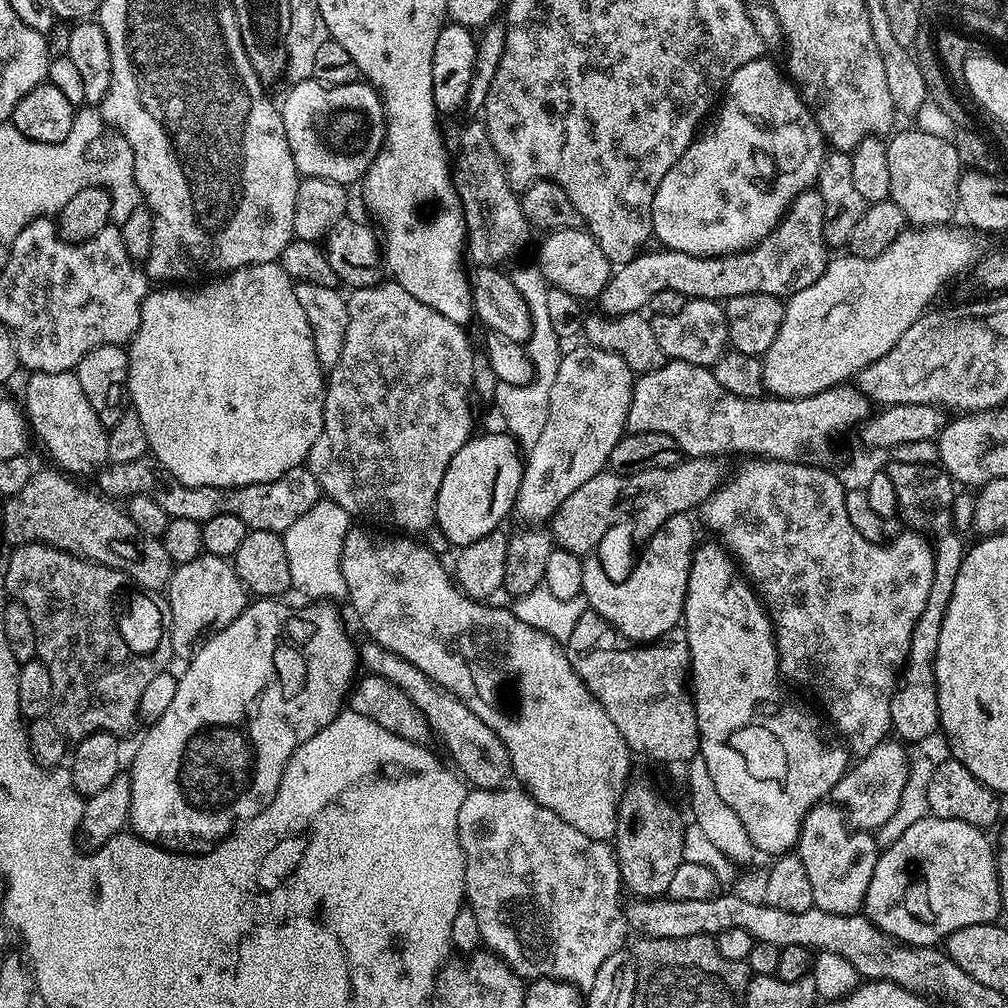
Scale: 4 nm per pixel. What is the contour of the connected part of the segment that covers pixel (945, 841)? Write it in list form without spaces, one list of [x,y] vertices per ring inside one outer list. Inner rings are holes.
[[[929,814],[922,817],[920,821],[913,822],[902,836],[888,848],[883,849],[880,857],[877,858],[874,874],[870,878],[870,886],[866,890],[866,898],[862,909],[863,915],[867,916],[874,926],[878,926],[892,939],[900,941],[901,944],[913,944],[919,948],[930,948],[939,945],[947,940],[954,930],[962,930],[962,926],[993,923],[1001,915],[1000,883],[996,873],[996,854],[993,841],[988,841],[984,836],[987,836],[985,829],[970,826],[970,822],[958,822],[954,818],[938,818]]]

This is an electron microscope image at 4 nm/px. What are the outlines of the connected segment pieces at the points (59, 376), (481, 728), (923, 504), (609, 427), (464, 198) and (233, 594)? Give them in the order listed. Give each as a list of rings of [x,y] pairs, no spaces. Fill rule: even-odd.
[[[75,371],[34,372],[24,384],[22,408],[31,431],[44,443],[57,469],[68,474],[92,472],[105,467],[108,458],[108,429],[98,418],[94,406],[86,402],[82,382]]]
[[[364,642],[363,645],[361,643],[358,648],[358,660],[363,667],[364,664],[368,667],[365,669],[371,675],[381,676],[394,682],[394,686],[401,688],[412,699],[414,706],[418,706],[418,710],[422,710],[422,714],[428,720],[428,725],[432,728],[433,737],[444,743],[445,750],[452,755],[452,760],[456,763],[455,771],[472,788],[497,790],[509,783],[512,776],[510,754],[506,750],[502,738],[498,734],[494,734],[494,730],[490,730],[490,726],[486,726],[486,722],[482,722],[482,718],[478,718],[478,714],[474,714],[474,710],[467,708],[458,697],[450,694],[442,686],[438,686],[433,680],[426,678],[426,674],[422,674],[422,670],[418,670],[418,666],[406,662],[406,658],[386,650],[380,644]]]
[[[892,460],[889,465],[886,471],[892,483],[892,493],[896,496],[898,516],[908,523],[907,527],[911,531],[930,534],[934,554],[934,582],[930,586],[930,598],[926,598],[926,610],[922,610],[922,618],[918,618],[912,631],[906,667],[890,702],[892,732],[901,741],[912,745],[919,740],[928,740],[935,732],[937,735],[941,731],[934,671],[938,634],[942,634],[942,622],[950,606],[950,594],[954,594],[954,581],[958,579],[958,570],[962,570],[966,544],[960,541],[959,534],[952,529],[952,503],[956,500],[957,491],[952,477],[936,464]]]
[[[583,347],[573,352],[565,351],[561,355],[558,374],[554,374],[554,386],[548,388],[550,410],[546,414],[546,426],[542,426],[538,442],[534,442],[534,446],[526,452],[524,473],[514,501],[514,516],[525,520],[523,523],[528,526],[540,526],[551,521],[558,506],[562,506],[562,502],[566,502],[566,498],[570,498],[578,486],[605,471],[614,446],[626,432],[634,383],[632,369],[622,362],[622,358],[618,358],[618,354],[610,354],[601,348]]]
[[[476,118],[473,124],[468,124],[460,132],[460,145],[454,148],[454,163],[451,165],[452,184],[460,199],[464,211],[464,231],[466,233],[466,252],[471,263],[476,266],[504,266],[511,256],[516,256],[524,248],[528,240],[530,225],[522,214],[520,196],[512,187],[504,173],[504,164],[494,150],[494,142],[490,142],[490,134],[486,130],[483,119]]]
[[[207,554],[194,558],[194,562],[175,565],[172,577],[168,580],[166,595],[172,619],[172,623],[168,625],[168,633],[172,655],[176,658],[191,657],[194,645],[201,637],[213,630],[230,626],[230,622],[243,614],[250,603],[250,593],[238,578],[231,559]]]

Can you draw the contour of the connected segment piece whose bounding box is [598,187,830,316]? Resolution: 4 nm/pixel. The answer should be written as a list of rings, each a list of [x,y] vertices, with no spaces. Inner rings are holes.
[[[810,187],[793,198],[792,205],[788,207],[783,218],[778,222],[778,226],[774,226],[774,230],[770,230],[770,234],[766,234],[766,238],[762,238],[756,245],[747,248],[744,252],[732,252],[729,256],[695,256],[671,250],[641,251],[640,255],[635,256],[630,262],[619,265],[613,271],[598,298],[599,311],[610,316],[640,312],[650,304],[654,294],[661,293],[662,290],[676,290],[687,298],[717,302],[755,292],[781,298],[790,297],[798,290],[806,290],[806,286],[814,286],[814,282],[818,282],[818,278],[826,270],[830,259],[830,245],[824,241],[823,221],[822,194],[817,192],[815,187]]]

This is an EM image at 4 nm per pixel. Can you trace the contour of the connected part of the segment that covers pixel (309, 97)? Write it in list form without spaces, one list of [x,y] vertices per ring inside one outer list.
[[[315,79],[303,80],[291,85],[284,96],[280,117],[286,126],[286,138],[290,142],[290,154],[294,154],[294,166],[301,177],[326,178],[345,186],[363,181],[366,170],[380,153],[384,142],[384,104],[372,85],[355,82],[328,87]]]

